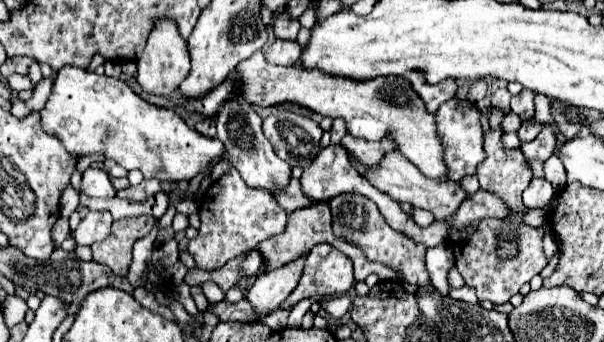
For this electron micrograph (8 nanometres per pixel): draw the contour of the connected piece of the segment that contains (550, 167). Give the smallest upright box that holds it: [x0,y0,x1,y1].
[544,155,566,189]

